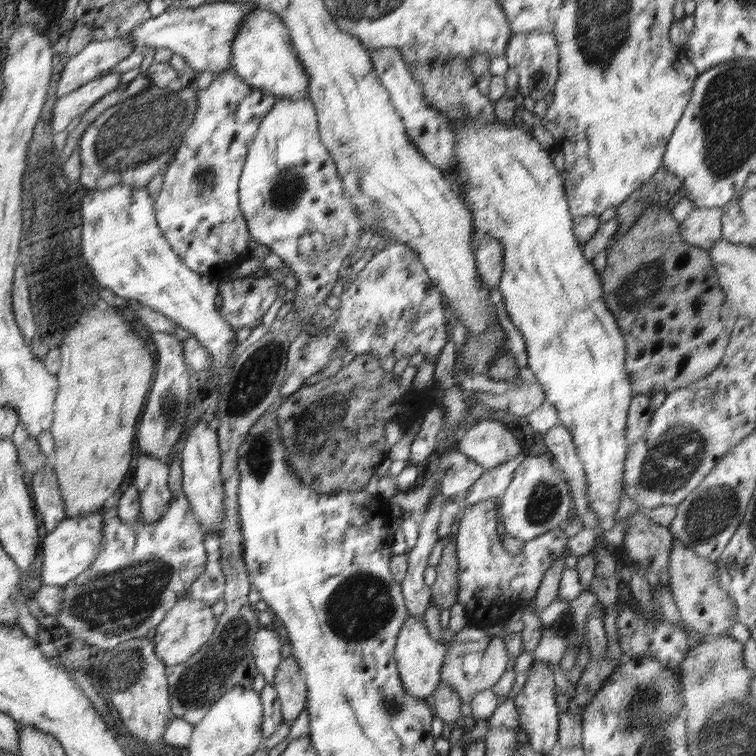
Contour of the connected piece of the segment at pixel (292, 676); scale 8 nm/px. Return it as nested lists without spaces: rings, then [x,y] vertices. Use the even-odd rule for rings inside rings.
[[[292,652],[280,661],[273,682],[281,704],[281,713],[286,725],[294,724],[306,703],[306,681],[304,673]]]

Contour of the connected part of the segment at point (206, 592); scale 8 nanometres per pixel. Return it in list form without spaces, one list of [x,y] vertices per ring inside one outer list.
[[[214,529],[204,537],[207,550],[206,568],[188,588],[185,595],[190,599],[200,599],[209,604],[221,598],[225,590],[225,576],[221,568],[221,552],[219,536]]]

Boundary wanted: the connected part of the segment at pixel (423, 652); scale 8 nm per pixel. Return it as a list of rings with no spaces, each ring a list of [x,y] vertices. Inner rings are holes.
[[[407,615],[404,623],[402,623],[402,629],[398,632],[395,661],[402,686],[404,686],[408,695],[430,700],[430,695],[434,693],[434,689],[436,689],[440,681],[440,672],[448,647],[449,644],[439,643],[430,637],[423,616],[412,617],[412,615]]]

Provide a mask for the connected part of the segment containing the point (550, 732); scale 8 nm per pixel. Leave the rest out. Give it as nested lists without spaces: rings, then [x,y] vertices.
[[[535,661],[528,669],[529,674],[524,687],[513,698],[519,716],[519,724],[526,732],[532,749],[538,753],[549,753],[558,742],[558,714],[556,706],[556,682],[550,662]]]

